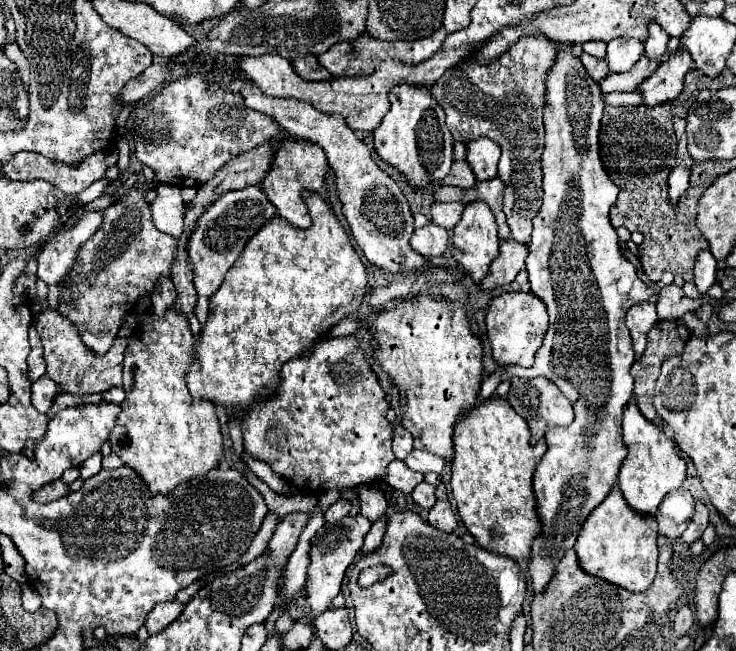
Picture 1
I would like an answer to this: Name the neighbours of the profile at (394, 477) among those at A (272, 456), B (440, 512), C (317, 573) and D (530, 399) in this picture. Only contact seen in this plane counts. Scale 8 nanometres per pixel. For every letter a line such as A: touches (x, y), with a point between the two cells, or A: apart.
A: touches (386, 469)
B: apart
C: apart
D: apart

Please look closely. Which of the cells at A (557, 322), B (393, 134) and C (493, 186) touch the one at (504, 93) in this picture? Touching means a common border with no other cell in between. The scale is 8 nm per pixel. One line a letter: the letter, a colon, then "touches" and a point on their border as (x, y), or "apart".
A: touches (543, 142)
B: touches (444, 114)
C: touches (507, 225)

